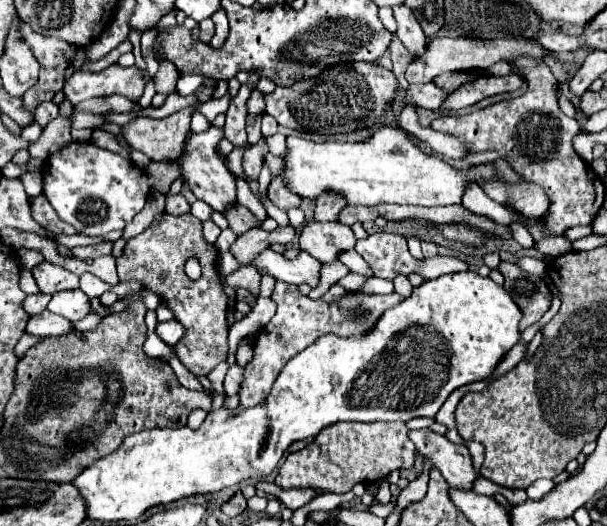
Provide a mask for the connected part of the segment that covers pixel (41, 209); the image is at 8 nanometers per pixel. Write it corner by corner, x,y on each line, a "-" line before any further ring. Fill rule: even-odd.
39,195
39,197
33,197
29,201
31,205
31,217
41,225
45,227
47,231
53,231
53,233
65,233
65,235
75,235
75,229
69,227
65,221
61,221
55,213
55,209
51,209
47,197

